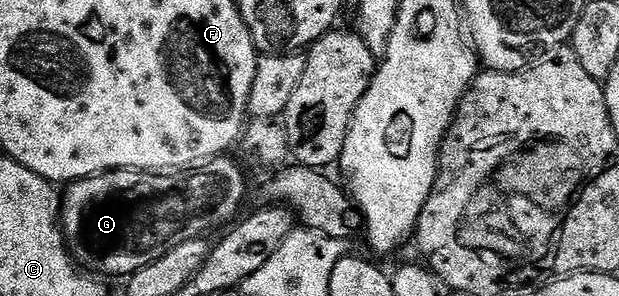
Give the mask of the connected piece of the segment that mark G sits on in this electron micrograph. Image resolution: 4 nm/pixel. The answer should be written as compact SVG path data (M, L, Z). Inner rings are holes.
M231 155L214 156L211 160L203 161L199 166L182 168L179 170L169 170L167 172L145 172L139 168L116 168L113 172L99 172L97 176L88 176L85 180L74 180L67 185L68 193L65 191L62 196L62 207L60 209L60 223L64 230L65 241L81 269L92 274L99 274L101 277L121 276L127 278L132 273L142 270L142 266L150 266L162 254L174 250L174 246L182 246L182 242L187 240L201 239L211 228L216 228L219 224L227 225L237 219L236 211L244 204L244 172L240 169L240 164L236 160L231 160Z

